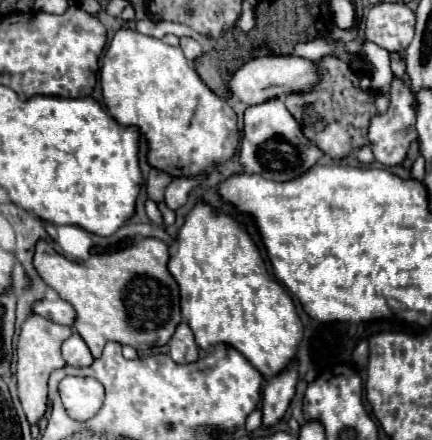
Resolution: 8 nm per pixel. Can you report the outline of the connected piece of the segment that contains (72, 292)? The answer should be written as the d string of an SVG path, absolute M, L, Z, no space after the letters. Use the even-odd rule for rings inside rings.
M144 238L138 244L132 244L116 252L94 254L84 262L70 262L68 258L58 254L48 242L38 242L34 252L34 268L38 276L50 288L54 288L62 300L72 304L72 308L76 310L76 322L72 324L72 330L84 338L94 358L100 358L106 342L130 344L136 350L148 350L154 346L164 346L172 338L178 326L180 312L178 312L176 280L168 272L166 264L168 264L168 246L156 238Z

